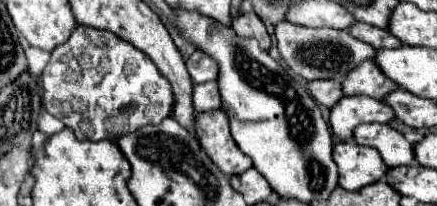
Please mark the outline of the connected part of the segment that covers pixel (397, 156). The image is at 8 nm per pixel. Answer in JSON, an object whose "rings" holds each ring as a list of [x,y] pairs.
{"rings":[[[362,124],[354,130],[354,140],[362,146],[376,148],[388,168],[414,162],[412,144],[388,124]]]}

